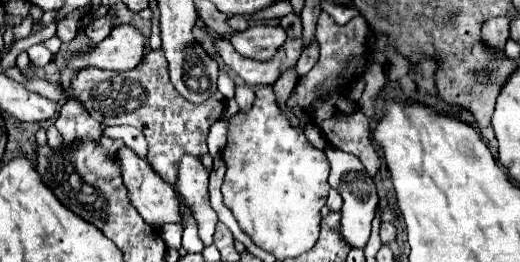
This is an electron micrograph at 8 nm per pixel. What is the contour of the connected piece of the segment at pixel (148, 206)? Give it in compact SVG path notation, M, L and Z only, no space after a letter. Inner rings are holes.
M120 147L116 151L114 161L116 161L116 165L122 173L124 185L128 189L130 203L136 207L136 211L142 215L142 219L146 223L156 223L156 225L180 223L180 213L178 213L178 203L176 203L174 189L168 187L168 183L164 183L164 179L156 171L152 171L152 167L140 155L136 155L130 147Z

